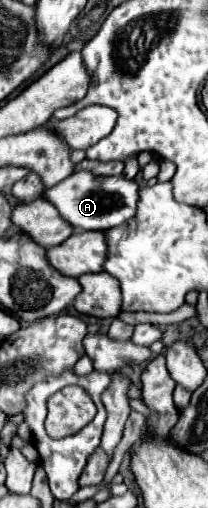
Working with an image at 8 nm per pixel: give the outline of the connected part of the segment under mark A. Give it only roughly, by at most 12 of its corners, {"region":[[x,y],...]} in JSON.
{"region":[[74,171],[44,199],[80,231],[136,217],[136,181]]}

